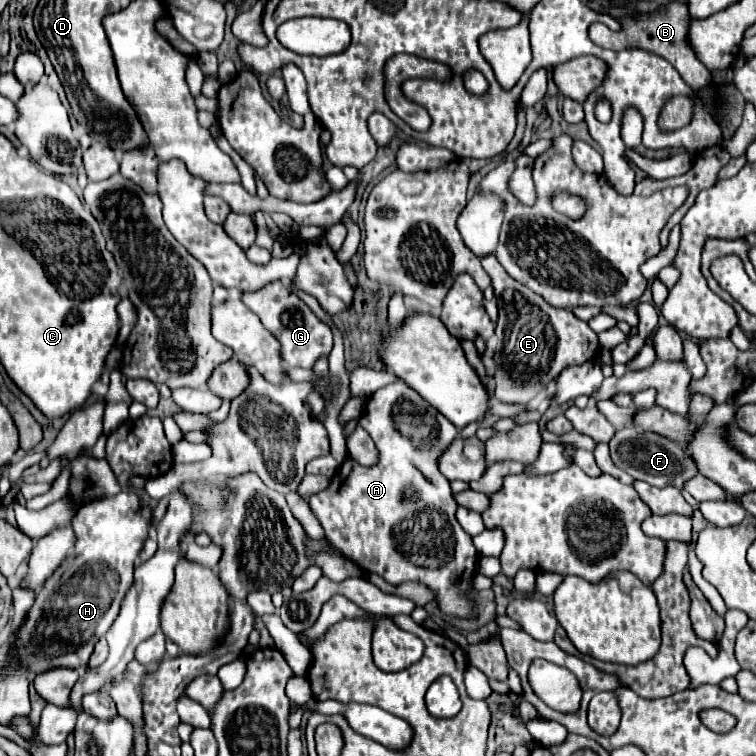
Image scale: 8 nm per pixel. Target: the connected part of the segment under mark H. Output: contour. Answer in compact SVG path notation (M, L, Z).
M120 492L116 496L94 500L78 510L78 514L72 520L72 528L78 536L74 554L70 554L60 564L60 568L46 580L44 590L36 598L36 606L28 612L26 626L18 632L16 656L20 658L20 664L30 670L30 678L34 678L34 674L38 672L58 666L86 668L88 658L94 650L92 644L96 644L98 638L104 636L108 626L116 620L124 594L130 590L130 584L134 580L134 560L138 558L148 538L150 526L152 514L144 514L140 498L132 492Z

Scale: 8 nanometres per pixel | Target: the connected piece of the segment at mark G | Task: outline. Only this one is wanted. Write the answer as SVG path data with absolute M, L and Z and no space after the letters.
M280 280L266 284L258 292L244 292L242 302L260 318L264 328L274 334L280 342L282 364L284 366L300 366L312 368L320 356L328 356L332 350L332 332L326 324L322 324L314 312L296 296L292 294Z

